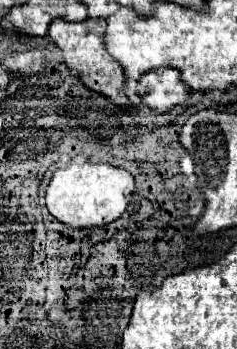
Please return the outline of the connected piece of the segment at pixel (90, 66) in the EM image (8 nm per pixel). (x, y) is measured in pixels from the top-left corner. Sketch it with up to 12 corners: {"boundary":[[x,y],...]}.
{"boundary":[[55,18],[51,40],[69,68],[117,106],[125,96],[121,64],[103,46],[105,20]]}

